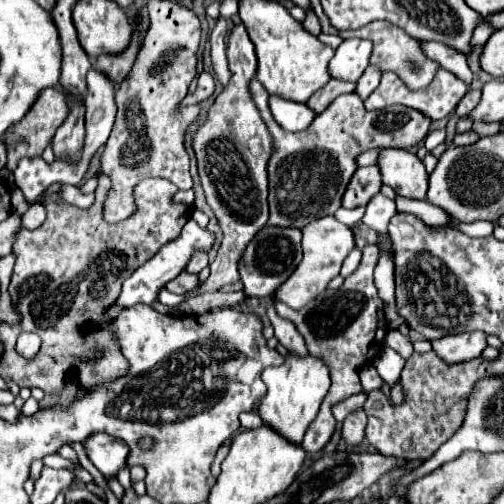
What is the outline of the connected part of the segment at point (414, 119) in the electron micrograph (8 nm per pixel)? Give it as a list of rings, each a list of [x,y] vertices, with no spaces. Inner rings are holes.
[[[253,79],[249,83],[249,93],[273,137],[273,151],[267,163],[269,173],[269,211],[271,217],[267,225],[275,227],[299,227],[307,223],[333,215],[341,207],[341,195],[355,173],[355,157],[369,149],[401,147],[407,149],[417,145],[429,131],[431,119],[403,105],[391,105],[379,111],[367,111],[363,99],[357,93],[341,95],[335,99],[309,129],[303,133],[283,131],[269,111],[269,95],[265,87]]]

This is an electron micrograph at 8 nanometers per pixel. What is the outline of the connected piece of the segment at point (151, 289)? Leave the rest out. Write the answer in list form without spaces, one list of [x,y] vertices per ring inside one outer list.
[[[189,219],[181,231],[181,237],[177,237],[173,243],[165,245],[155,257],[151,257],[145,265],[141,265],[125,283],[123,283],[123,289],[115,301],[115,307],[133,307],[137,303],[153,303],[157,299],[157,293],[159,289],[169,283],[171,279],[175,279],[183,269],[185,265],[189,263],[191,255],[195,251],[209,251],[209,247],[213,245],[213,235],[207,231],[207,229],[201,229],[193,219]]]

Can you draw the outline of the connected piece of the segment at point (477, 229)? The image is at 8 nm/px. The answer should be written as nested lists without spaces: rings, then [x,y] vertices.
[[[475,221],[475,223],[459,223],[455,225],[459,231],[473,235],[473,237],[485,237],[489,235],[489,223],[487,221]]]

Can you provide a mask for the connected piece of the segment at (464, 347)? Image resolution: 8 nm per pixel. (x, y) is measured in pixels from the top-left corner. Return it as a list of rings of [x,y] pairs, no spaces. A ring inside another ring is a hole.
[[[483,331],[447,335],[433,341],[433,349],[447,363],[461,363],[461,361],[475,359],[483,353],[485,347],[487,347],[487,335]]]

